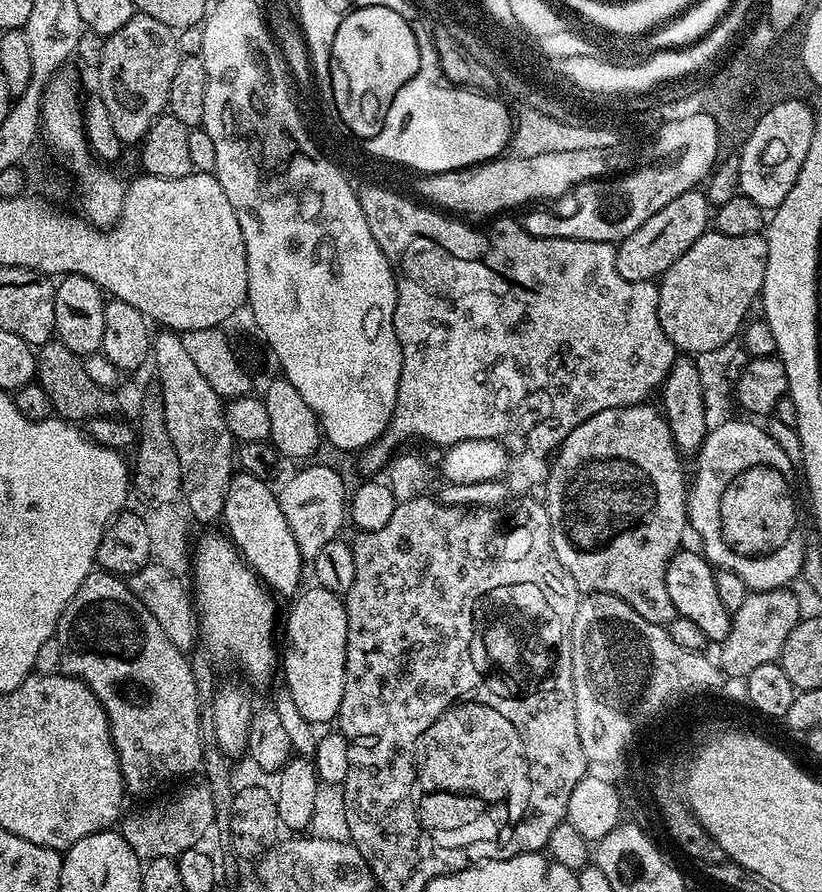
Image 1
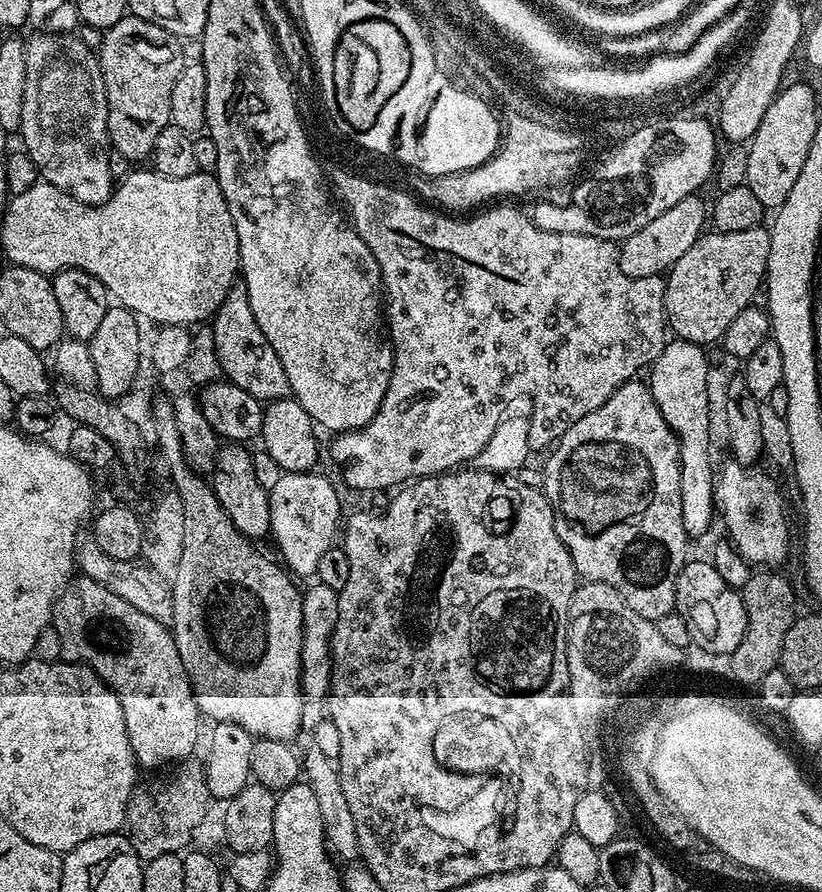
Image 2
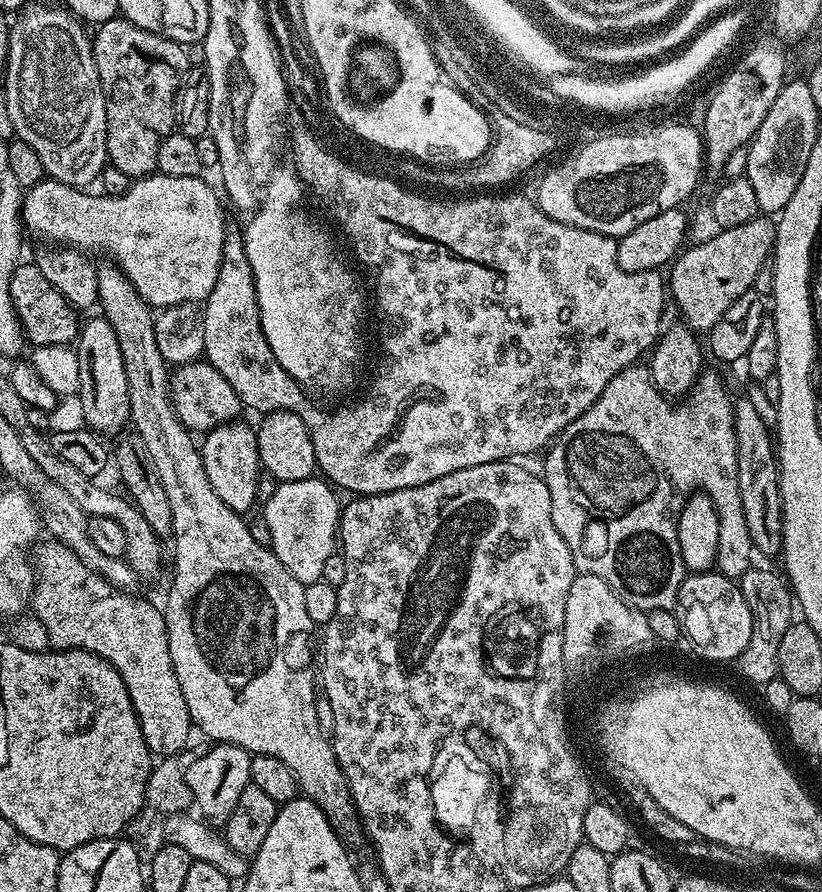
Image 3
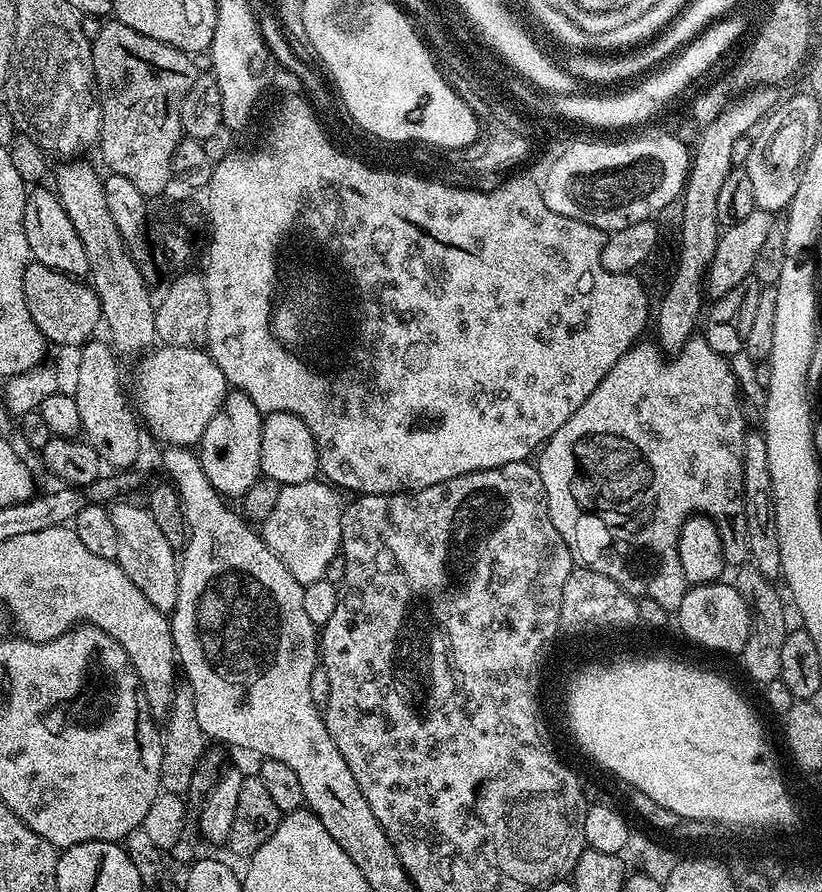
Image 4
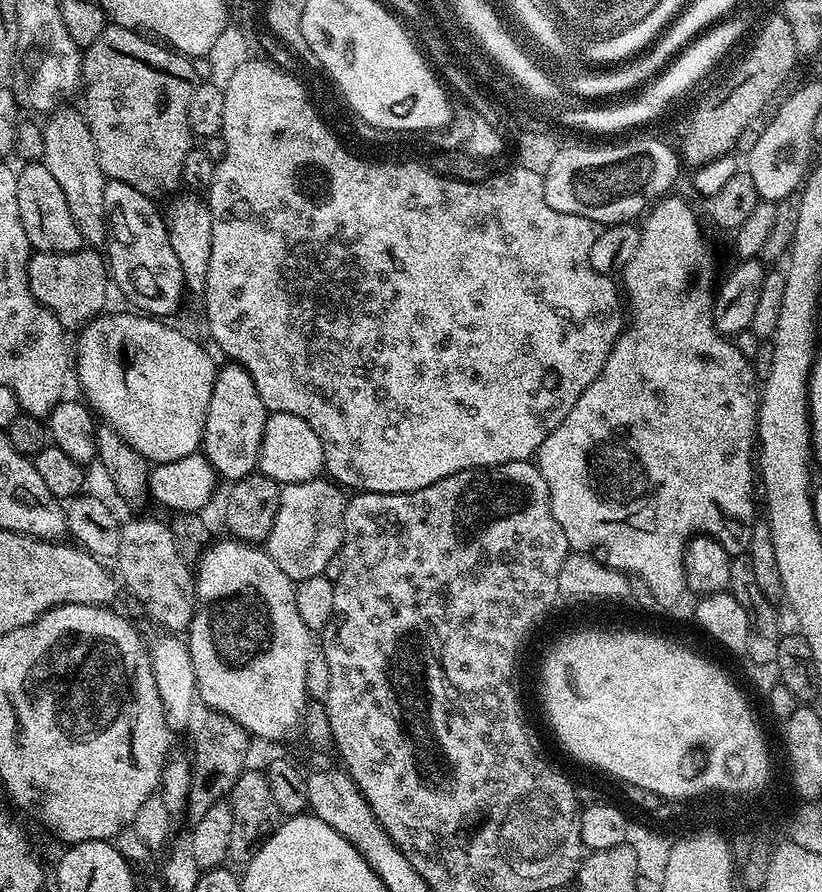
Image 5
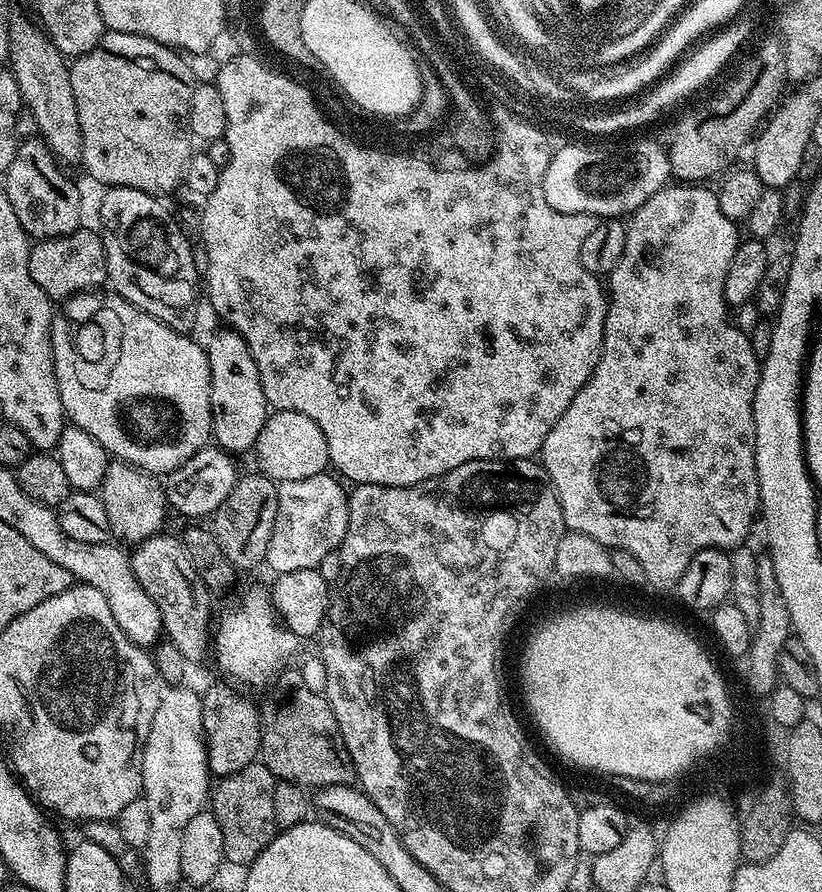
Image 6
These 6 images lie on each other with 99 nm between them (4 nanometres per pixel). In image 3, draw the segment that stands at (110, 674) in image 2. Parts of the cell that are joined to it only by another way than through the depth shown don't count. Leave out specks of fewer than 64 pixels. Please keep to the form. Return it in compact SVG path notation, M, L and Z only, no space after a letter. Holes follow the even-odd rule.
M45 539L35 552L30 608L46 626L51 647L93 652L122 674L122 682L126 682L149 752L161 758L189 747L188 735L194 732L194 722L186 698L182 698L182 686L178 686L174 662L170 662L168 627L163 611L136 596L140 594L118 588L90 570L74 550L59 540Z

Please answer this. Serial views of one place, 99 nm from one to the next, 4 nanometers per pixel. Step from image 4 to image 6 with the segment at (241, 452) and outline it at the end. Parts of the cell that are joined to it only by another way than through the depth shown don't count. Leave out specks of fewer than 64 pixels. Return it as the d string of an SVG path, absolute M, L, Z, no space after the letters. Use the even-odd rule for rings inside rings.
M223 330L206 344L210 362L210 414L215 447L229 454L251 453L256 447L258 434L266 422L270 405L258 378L258 366L254 366L254 354L242 337L231 330Z

